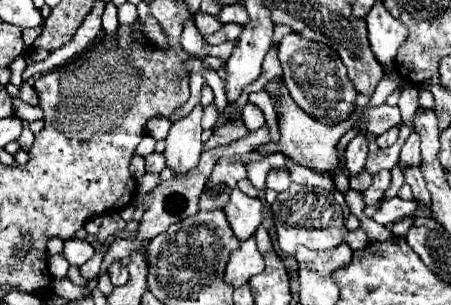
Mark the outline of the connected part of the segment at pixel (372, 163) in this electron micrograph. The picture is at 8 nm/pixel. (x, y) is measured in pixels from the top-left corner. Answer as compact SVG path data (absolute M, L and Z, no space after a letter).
M367 133L367 141L369 141L369 157L367 157L367 165L365 165L365 171L369 175L375 175L377 171L381 169L393 169L397 165L397 159L399 159L399 151L403 147L401 141L397 141L395 145L387 147L387 149L381 149L377 147L375 143L377 135L373 133Z

